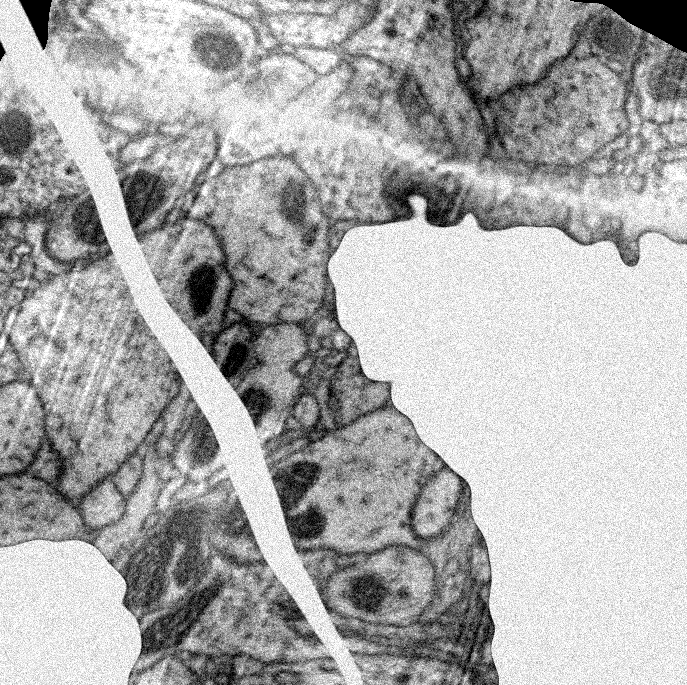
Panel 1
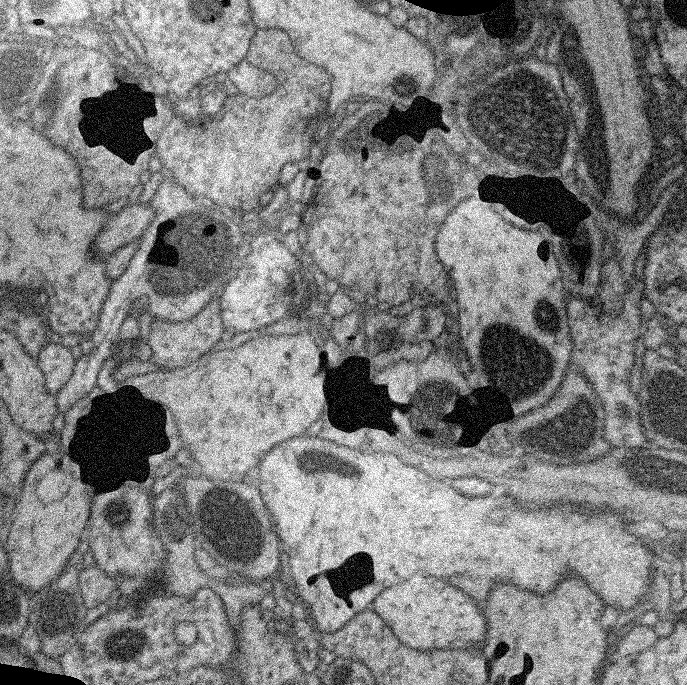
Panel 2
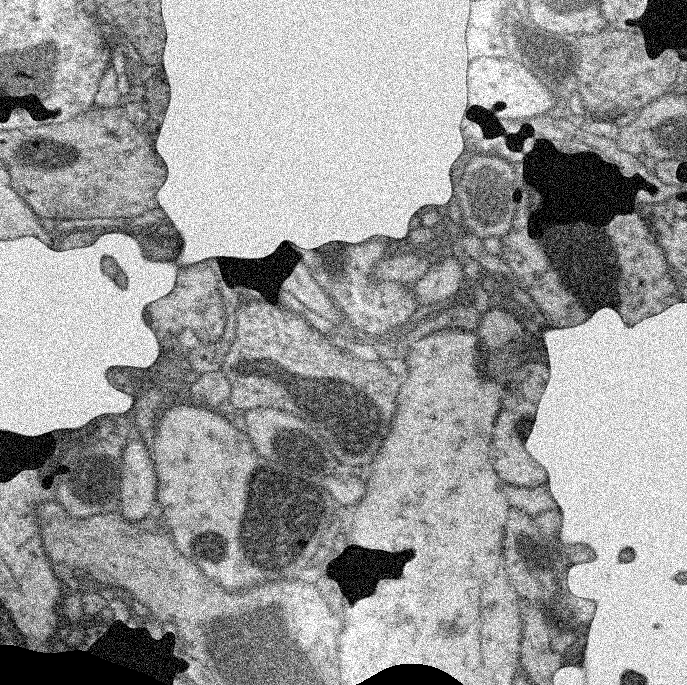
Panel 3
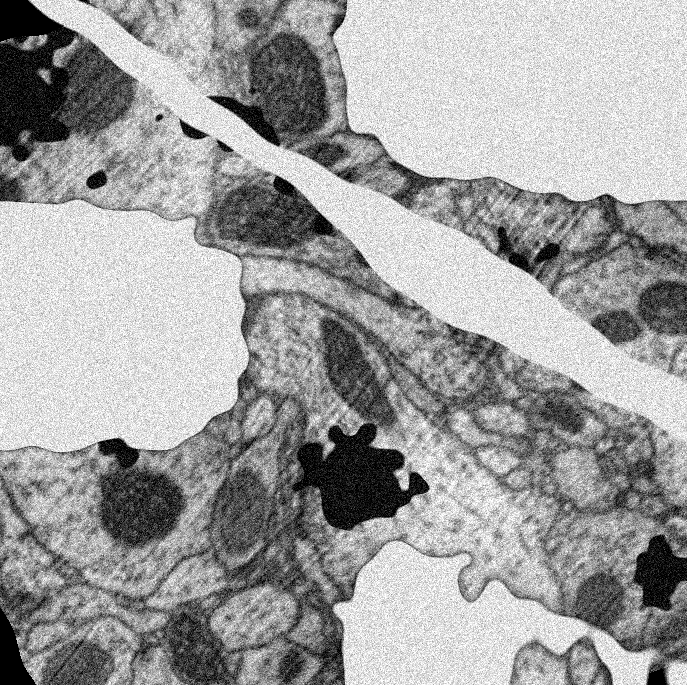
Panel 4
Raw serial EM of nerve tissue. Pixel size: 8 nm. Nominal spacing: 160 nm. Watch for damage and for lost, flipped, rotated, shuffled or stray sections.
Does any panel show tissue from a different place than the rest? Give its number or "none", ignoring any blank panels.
none

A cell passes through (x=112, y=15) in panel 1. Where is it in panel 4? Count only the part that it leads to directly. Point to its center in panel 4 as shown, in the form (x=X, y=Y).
(x=256, y=615)

